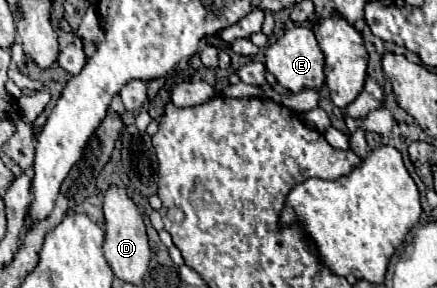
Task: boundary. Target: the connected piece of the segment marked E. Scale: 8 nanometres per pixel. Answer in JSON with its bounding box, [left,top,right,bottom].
[265,27,325,93]

